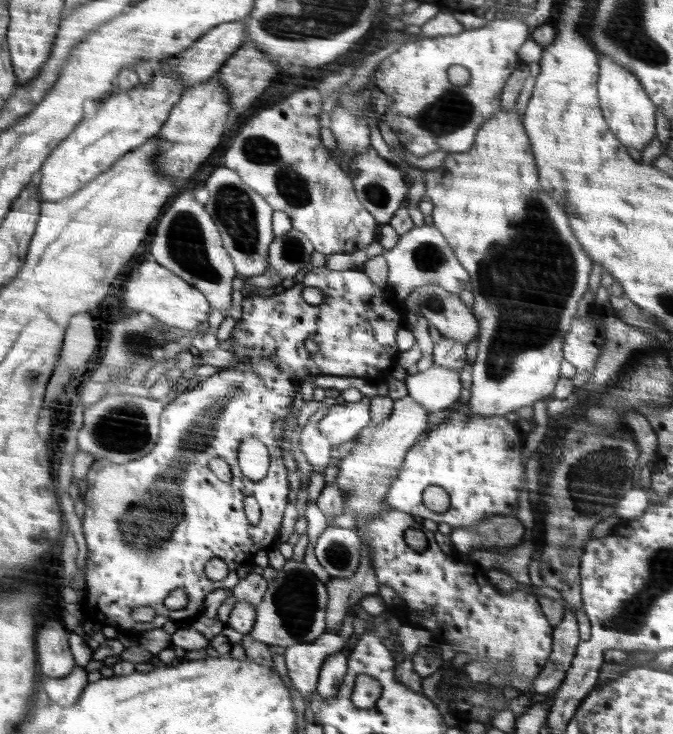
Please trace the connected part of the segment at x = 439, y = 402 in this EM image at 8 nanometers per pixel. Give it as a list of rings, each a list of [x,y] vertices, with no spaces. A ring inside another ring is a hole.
[[[430,367],[425,372],[409,376],[405,381],[408,397],[428,412],[450,408],[461,396],[460,371]]]

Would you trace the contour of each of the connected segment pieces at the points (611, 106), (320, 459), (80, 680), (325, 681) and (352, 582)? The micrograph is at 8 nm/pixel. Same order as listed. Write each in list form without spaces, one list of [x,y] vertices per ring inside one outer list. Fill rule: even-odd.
[[[600,56],[600,104],[607,124],[627,148],[643,151],[656,138],[656,108],[639,78],[630,69],[616,64],[608,56]]]
[[[310,422],[300,430],[298,436],[298,448],[306,456],[310,463],[312,474],[326,470],[328,463],[331,461],[332,444],[318,431],[317,423]]]
[[[76,666],[75,670],[66,678],[46,678],[46,692],[58,704],[72,706],[78,702],[82,690],[86,688],[88,683],[87,671]]]
[[[342,651],[330,654],[326,658],[324,664],[322,664],[316,687],[316,691],[320,696],[326,698],[326,700],[336,698],[336,694],[338,694],[340,687],[343,686],[343,679],[347,674],[347,664],[348,658]]]
[[[370,540],[368,543],[362,542],[362,562],[360,562],[359,570],[350,578],[332,579],[324,584],[328,591],[328,604],[326,604],[326,631],[337,631],[341,628],[344,616],[354,605],[359,605],[362,598],[367,595],[378,594],[379,579],[376,576],[375,565],[372,564],[372,547]]]

